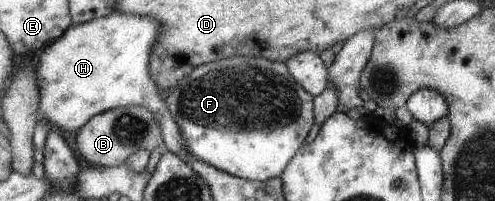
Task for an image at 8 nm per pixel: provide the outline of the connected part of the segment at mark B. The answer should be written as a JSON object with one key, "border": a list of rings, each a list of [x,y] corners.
{"border":[[[124,106],[100,112],[80,128],[76,137],[78,151],[92,166],[119,166],[138,149],[154,152],[159,146],[164,147],[164,134],[157,114],[146,106]]]}

